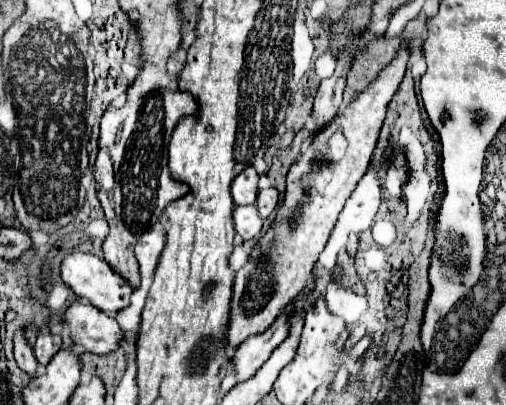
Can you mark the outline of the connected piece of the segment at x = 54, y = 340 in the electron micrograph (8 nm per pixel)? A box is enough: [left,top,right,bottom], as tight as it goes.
[33,332,61,366]

